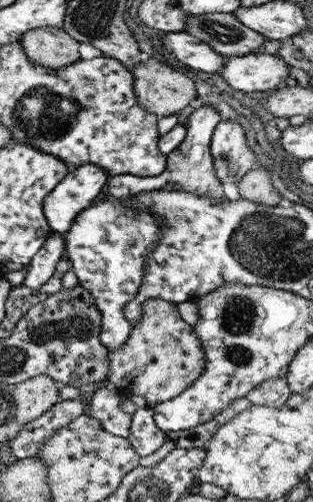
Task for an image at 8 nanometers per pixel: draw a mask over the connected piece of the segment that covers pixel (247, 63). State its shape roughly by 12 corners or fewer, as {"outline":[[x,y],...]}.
{"outline":[[277,54],[231,57],[218,72],[236,91],[279,88]]}

